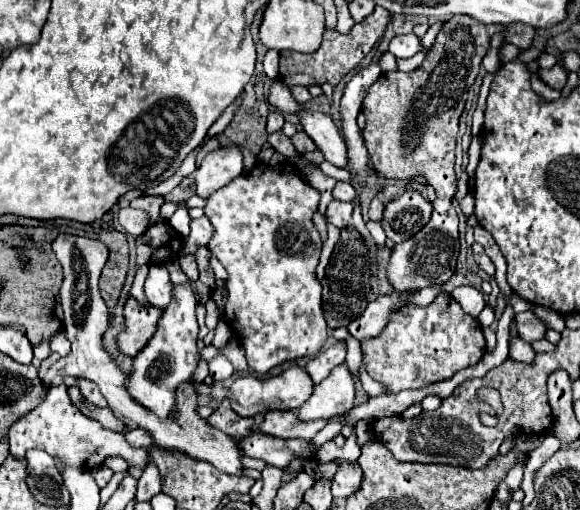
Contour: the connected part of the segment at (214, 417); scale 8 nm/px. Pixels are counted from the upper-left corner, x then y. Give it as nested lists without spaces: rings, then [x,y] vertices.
[[[227,398],[219,404],[217,412],[213,412],[213,414],[207,418],[207,422],[209,422],[213,428],[219,428],[221,432],[225,432],[227,436],[237,438],[237,440],[241,440],[243,436],[251,434],[251,430],[253,430],[253,420],[251,420],[251,418],[241,418],[241,416],[237,416],[237,414],[231,410]]]

